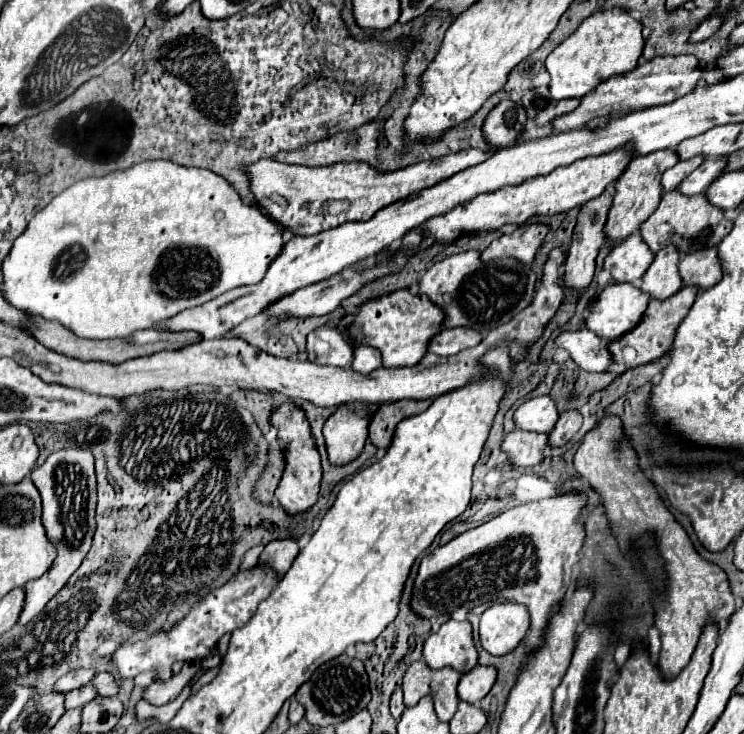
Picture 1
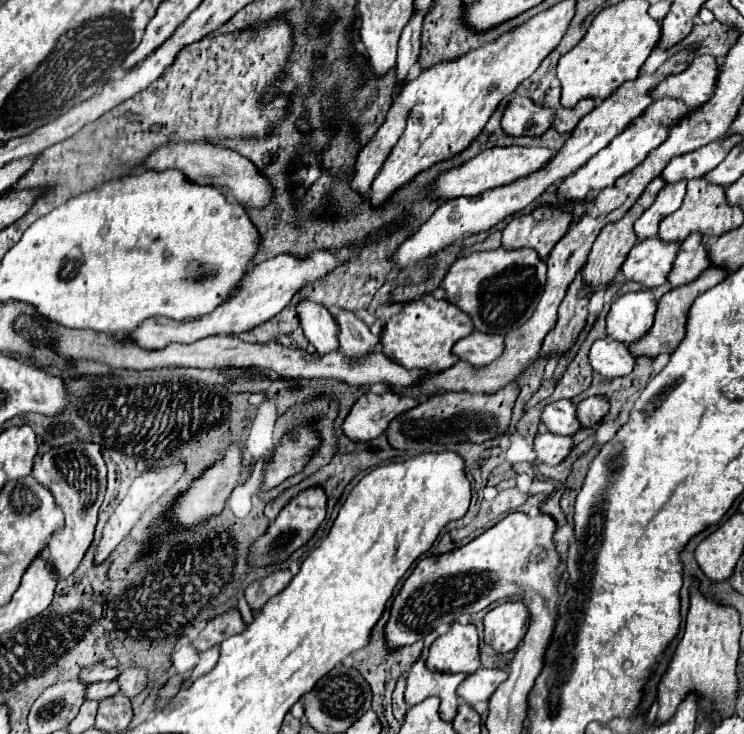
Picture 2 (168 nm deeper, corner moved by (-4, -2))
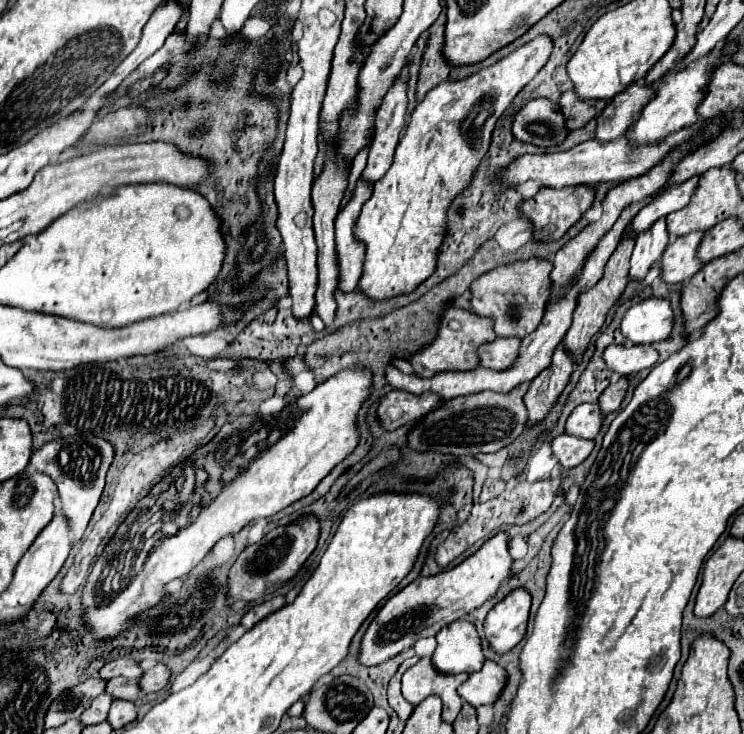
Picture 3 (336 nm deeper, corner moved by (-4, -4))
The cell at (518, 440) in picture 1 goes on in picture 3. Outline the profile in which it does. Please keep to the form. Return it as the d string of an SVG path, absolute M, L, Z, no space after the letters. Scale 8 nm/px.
M562 434L552 440L552 452L564 468L574 468L582 464L590 456L592 448L594 448L592 440L576 438L570 434Z

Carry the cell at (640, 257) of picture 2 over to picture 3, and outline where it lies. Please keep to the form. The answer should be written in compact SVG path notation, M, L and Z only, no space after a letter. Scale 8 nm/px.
M690 232L680 236L674 244L670 244L662 254L662 276L670 284L690 280L700 268L702 262L698 256L698 246L704 238L704 232Z

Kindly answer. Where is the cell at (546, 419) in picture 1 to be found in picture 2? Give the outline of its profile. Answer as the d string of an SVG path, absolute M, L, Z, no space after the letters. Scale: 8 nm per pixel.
M558 400L544 406L540 426L558 436L572 436L580 428L580 424L576 424L576 406L570 400Z

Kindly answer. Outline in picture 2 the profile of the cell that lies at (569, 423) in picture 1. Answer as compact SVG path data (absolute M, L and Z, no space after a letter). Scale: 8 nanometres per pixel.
M592 396L592 398L586 398L582 402L578 402L576 406L576 416L578 416L578 422L580 422L580 428L594 428L598 422L602 422L604 414L608 412L608 402L604 396Z

